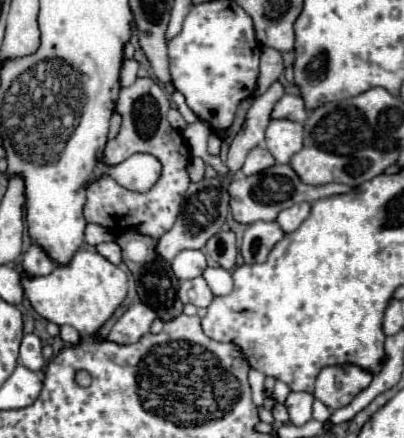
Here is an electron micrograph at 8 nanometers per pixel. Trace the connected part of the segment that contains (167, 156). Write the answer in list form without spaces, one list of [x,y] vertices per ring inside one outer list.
[[[149,77],[137,79],[133,85],[123,87],[121,95],[117,99],[115,111],[123,117],[119,135],[107,143],[105,149],[105,161],[115,163],[115,159],[125,159],[133,153],[151,153],[155,155],[163,165],[163,175],[157,181],[157,185],[147,193],[135,193],[121,187],[111,177],[101,177],[95,183],[87,187],[87,203],[85,203],[85,219],[87,223],[99,223],[107,227],[113,233],[121,233],[123,229],[135,227],[139,233],[147,233],[151,237],[161,237],[171,229],[175,223],[183,195],[189,187],[189,175],[187,175],[187,163],[189,163],[189,151],[185,145],[185,139],[179,131],[175,131],[167,121],[167,111],[171,103],[165,95],[165,91]]]

